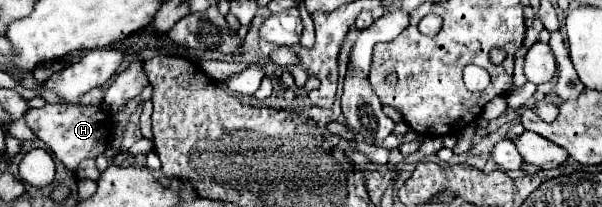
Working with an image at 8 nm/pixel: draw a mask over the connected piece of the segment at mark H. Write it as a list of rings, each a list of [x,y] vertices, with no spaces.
[[[49,105],[41,109],[29,109],[25,113],[25,121],[29,129],[53,151],[53,155],[71,171],[79,167],[83,159],[97,157],[107,149],[111,117],[103,107],[93,105]]]

